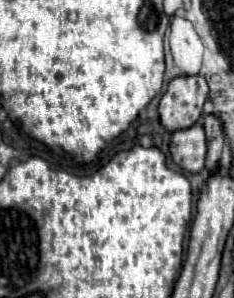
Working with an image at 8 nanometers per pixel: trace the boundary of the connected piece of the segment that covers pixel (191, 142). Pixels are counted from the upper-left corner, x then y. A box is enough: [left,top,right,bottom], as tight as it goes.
[169,125,207,173]

